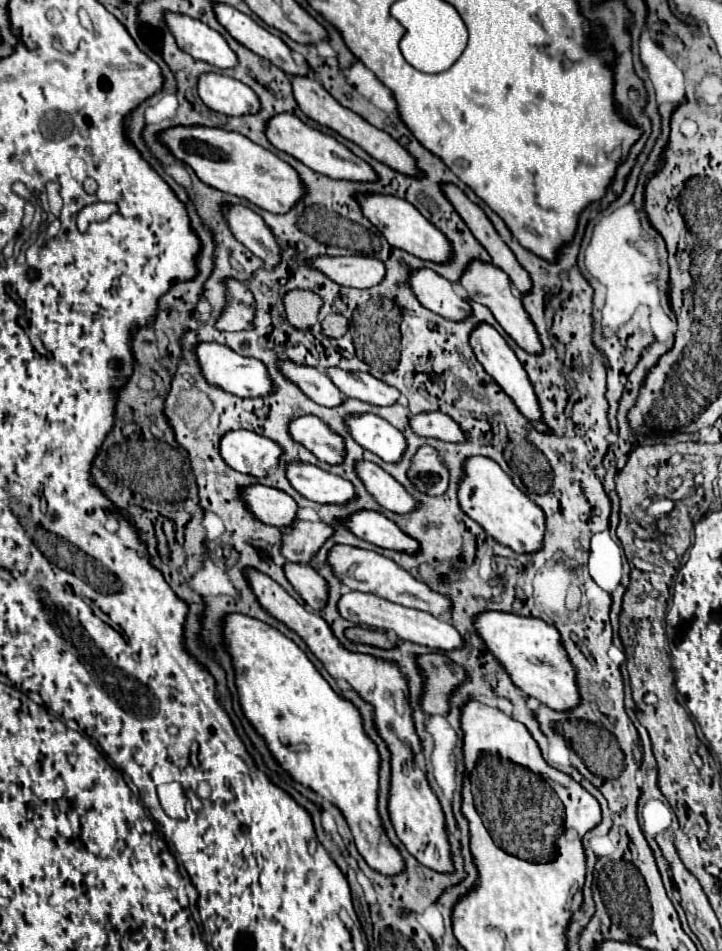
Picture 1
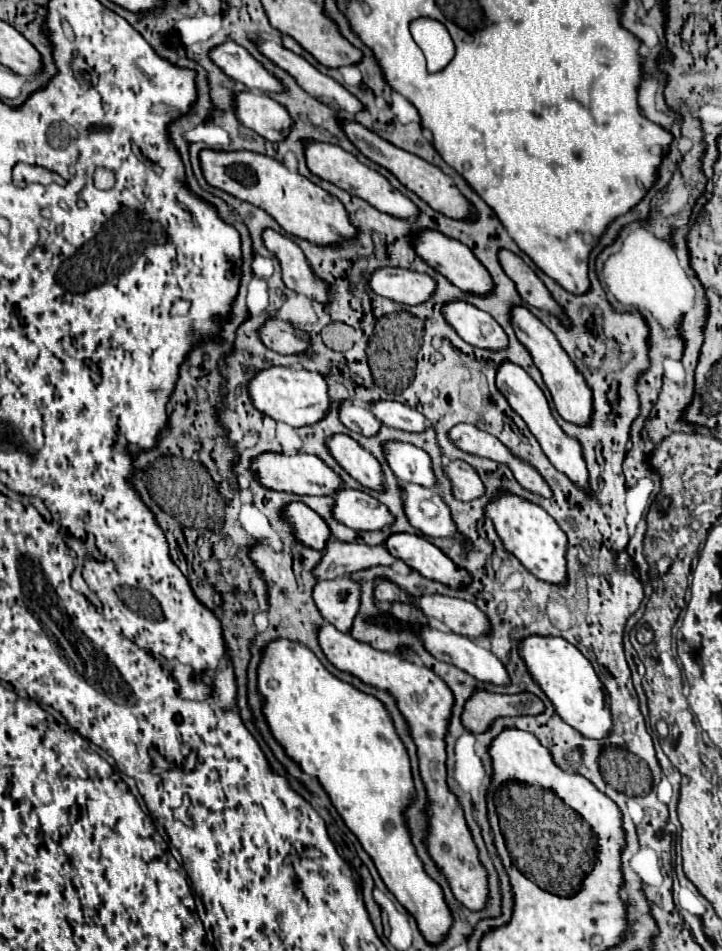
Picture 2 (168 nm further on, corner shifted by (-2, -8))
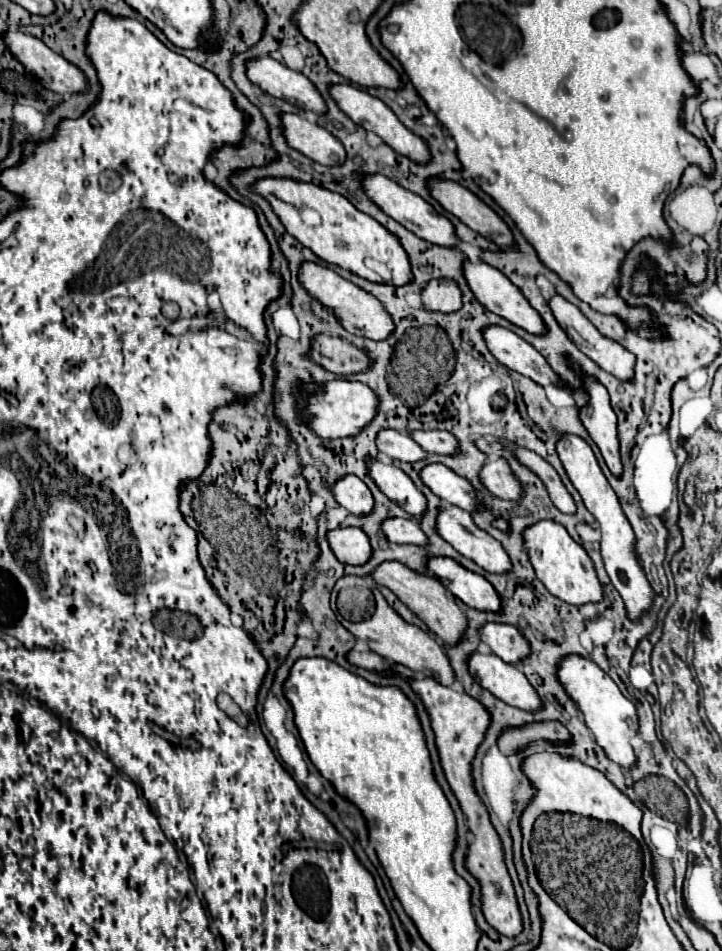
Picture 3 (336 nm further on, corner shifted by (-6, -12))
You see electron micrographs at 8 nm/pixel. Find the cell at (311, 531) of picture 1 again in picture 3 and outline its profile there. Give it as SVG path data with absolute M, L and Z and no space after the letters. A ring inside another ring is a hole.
M383 562L383 566L379 566L373 572L373 580L379 586L389 588L419 620L423 620L429 630L435 634L435 638L445 644L445 646L455 646L463 640L463 634L467 630L467 616L463 614L463 610L459 610L453 600L447 598L447 590L443 588L443 584L427 574L415 574L413 570L407 570L407 566L399 566L399 562Z

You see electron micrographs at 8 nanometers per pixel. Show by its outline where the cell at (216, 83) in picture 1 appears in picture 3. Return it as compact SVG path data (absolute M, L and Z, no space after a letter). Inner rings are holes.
M297 114L281 116L283 134L291 148L303 152L311 160L323 166L341 166L347 158L347 152L339 138L319 124L313 124Z

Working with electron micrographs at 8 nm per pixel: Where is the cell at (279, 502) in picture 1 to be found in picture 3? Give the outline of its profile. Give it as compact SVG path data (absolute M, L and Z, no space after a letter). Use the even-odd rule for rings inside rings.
M337 528L331 530L327 538L337 560L343 564L363 566L373 554L369 536L361 528Z

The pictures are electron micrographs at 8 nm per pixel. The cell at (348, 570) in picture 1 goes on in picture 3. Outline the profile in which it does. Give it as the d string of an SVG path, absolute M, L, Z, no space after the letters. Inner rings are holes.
M485 624L481 628L481 640L491 646L491 650L509 664L523 664L531 656L531 646L527 638L509 624Z

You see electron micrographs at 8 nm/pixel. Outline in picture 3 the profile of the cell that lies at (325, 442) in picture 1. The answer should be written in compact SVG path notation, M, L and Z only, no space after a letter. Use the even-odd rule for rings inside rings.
M381 460L371 462L371 478L377 482L381 492L397 502L405 512L421 518L427 512L425 494L413 484L413 480L397 466L383 464Z

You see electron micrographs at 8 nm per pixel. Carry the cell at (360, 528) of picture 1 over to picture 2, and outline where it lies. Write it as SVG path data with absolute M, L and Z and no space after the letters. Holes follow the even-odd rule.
M397 532L391 534L383 546L391 556L403 560L411 570L419 572L425 578L443 582L451 588L459 588L469 582L469 574L465 570L457 568L437 546L421 536Z

